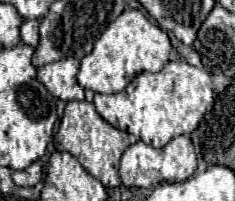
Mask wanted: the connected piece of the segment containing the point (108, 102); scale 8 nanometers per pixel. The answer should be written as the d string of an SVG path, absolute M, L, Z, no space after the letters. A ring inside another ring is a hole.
M170 61L162 71L156 73L144 71L128 83L126 91L112 95L94 95L96 113L104 121L136 135L152 147L164 147L172 137L190 135L213 103L210 73L196 69L186 61Z

